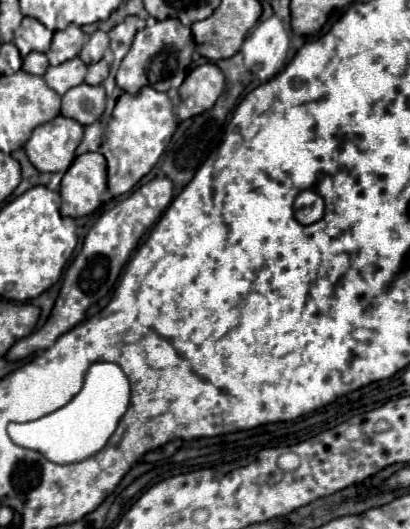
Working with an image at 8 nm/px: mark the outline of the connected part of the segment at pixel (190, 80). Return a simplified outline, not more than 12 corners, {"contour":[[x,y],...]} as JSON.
{"contour":[[216,64],[194,68],[178,88],[180,120],[214,106],[224,90]]}

